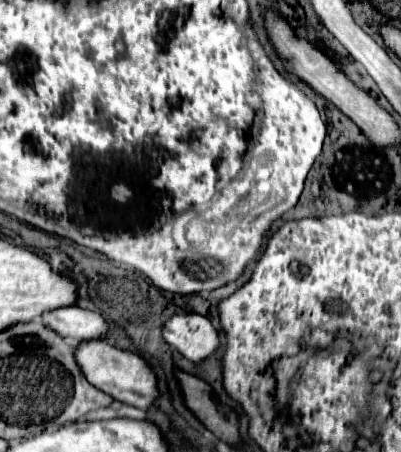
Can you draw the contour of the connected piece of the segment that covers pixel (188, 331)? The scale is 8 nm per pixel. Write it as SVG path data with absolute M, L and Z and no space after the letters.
M198 313L172 315L162 329L164 341L186 359L198 363L218 347L218 333L212 323Z

